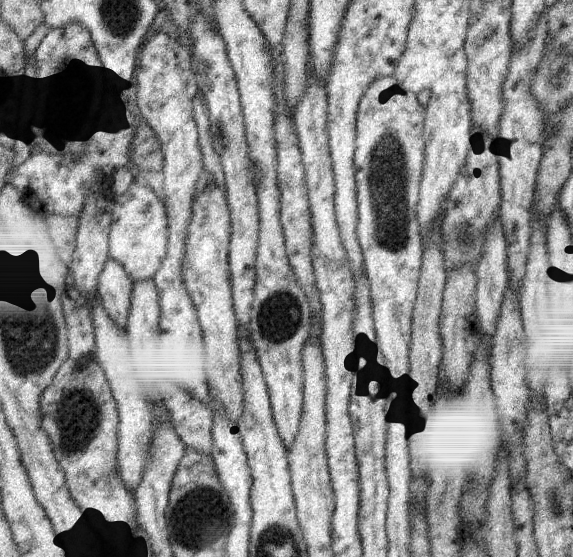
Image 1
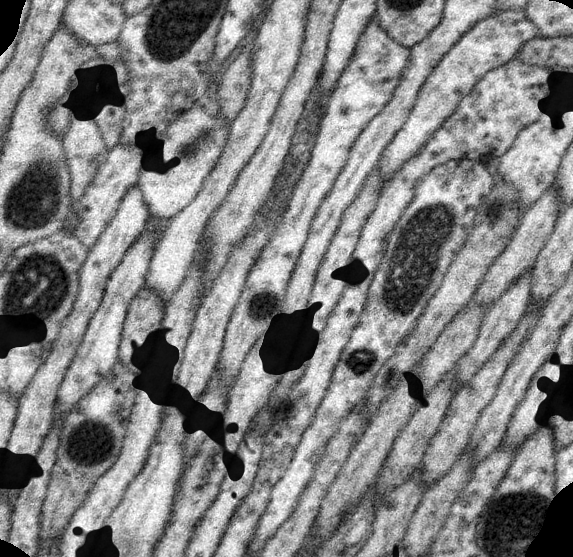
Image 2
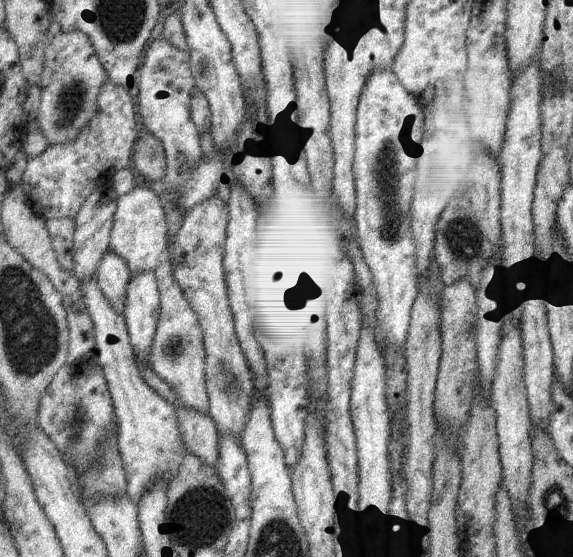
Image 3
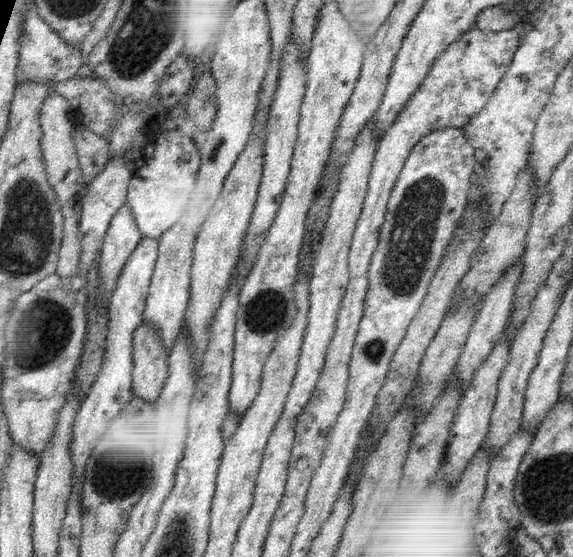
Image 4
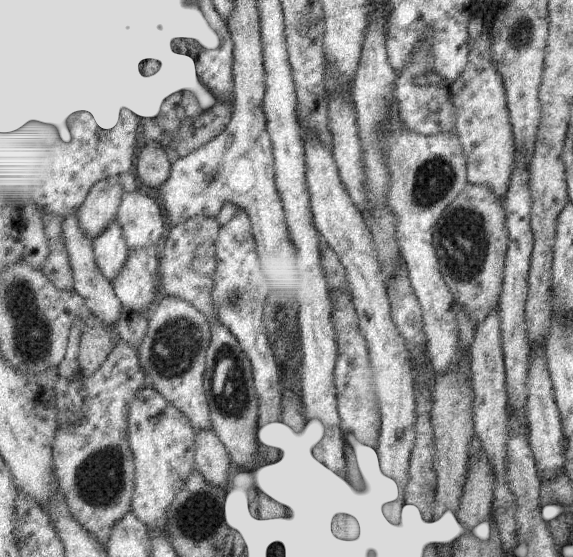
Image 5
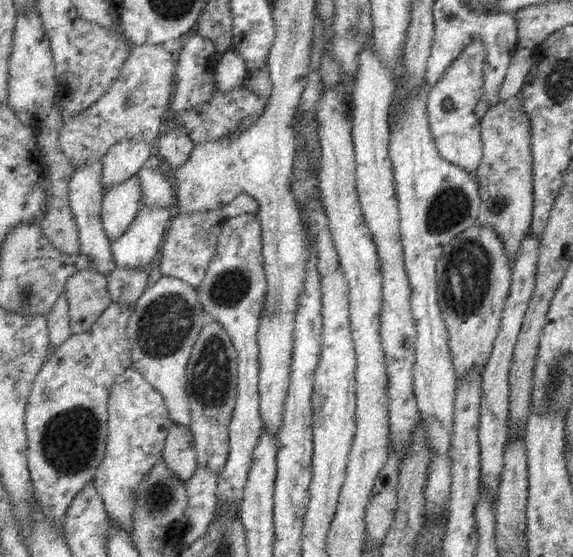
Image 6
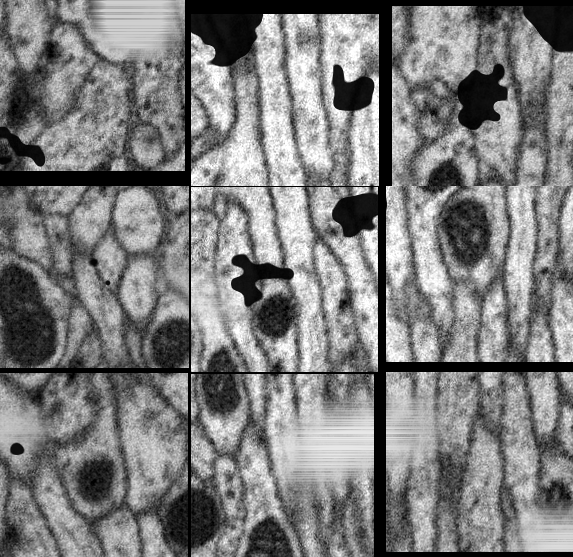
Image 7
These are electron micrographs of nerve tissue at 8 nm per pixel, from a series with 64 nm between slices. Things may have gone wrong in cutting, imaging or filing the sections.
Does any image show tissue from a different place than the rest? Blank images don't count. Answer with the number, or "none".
none

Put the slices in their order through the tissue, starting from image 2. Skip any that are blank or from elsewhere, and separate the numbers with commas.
2, 4, 1, 3, 7, 5, 6

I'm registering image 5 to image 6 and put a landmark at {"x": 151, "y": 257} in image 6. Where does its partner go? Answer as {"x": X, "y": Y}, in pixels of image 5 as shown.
{"x": 149, "y": 282}

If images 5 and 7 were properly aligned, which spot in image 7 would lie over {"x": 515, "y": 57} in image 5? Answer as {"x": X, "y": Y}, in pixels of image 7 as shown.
{"x": 525, "y": 63}

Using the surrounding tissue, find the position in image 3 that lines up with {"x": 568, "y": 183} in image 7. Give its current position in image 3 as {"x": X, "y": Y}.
{"x": 558, "y": 177}

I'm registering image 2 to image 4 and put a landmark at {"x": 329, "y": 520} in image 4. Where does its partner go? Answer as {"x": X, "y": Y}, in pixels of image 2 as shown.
{"x": 290, "y": 523}

